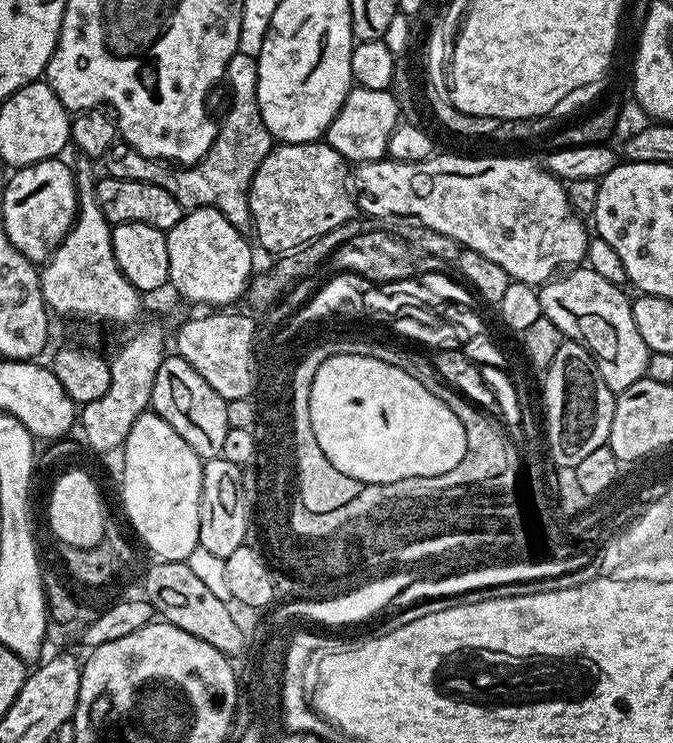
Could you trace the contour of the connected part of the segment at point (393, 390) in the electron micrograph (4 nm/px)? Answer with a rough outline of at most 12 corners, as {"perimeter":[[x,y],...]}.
{"perimeter":[[338,354],[314,438],[364,484],[446,474],[464,420],[406,370]]}

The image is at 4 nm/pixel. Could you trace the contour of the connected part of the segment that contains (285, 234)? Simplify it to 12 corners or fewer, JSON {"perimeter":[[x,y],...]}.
{"perimeter":[[277,143],[250,186],[255,243],[287,254],[349,223],[346,161]]}

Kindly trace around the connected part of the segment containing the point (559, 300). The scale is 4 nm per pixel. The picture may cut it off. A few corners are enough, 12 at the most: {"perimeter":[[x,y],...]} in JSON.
{"perimeter":[[587,266],[539,289],[541,313],[595,356],[614,394],[650,355],[621,285]]}

